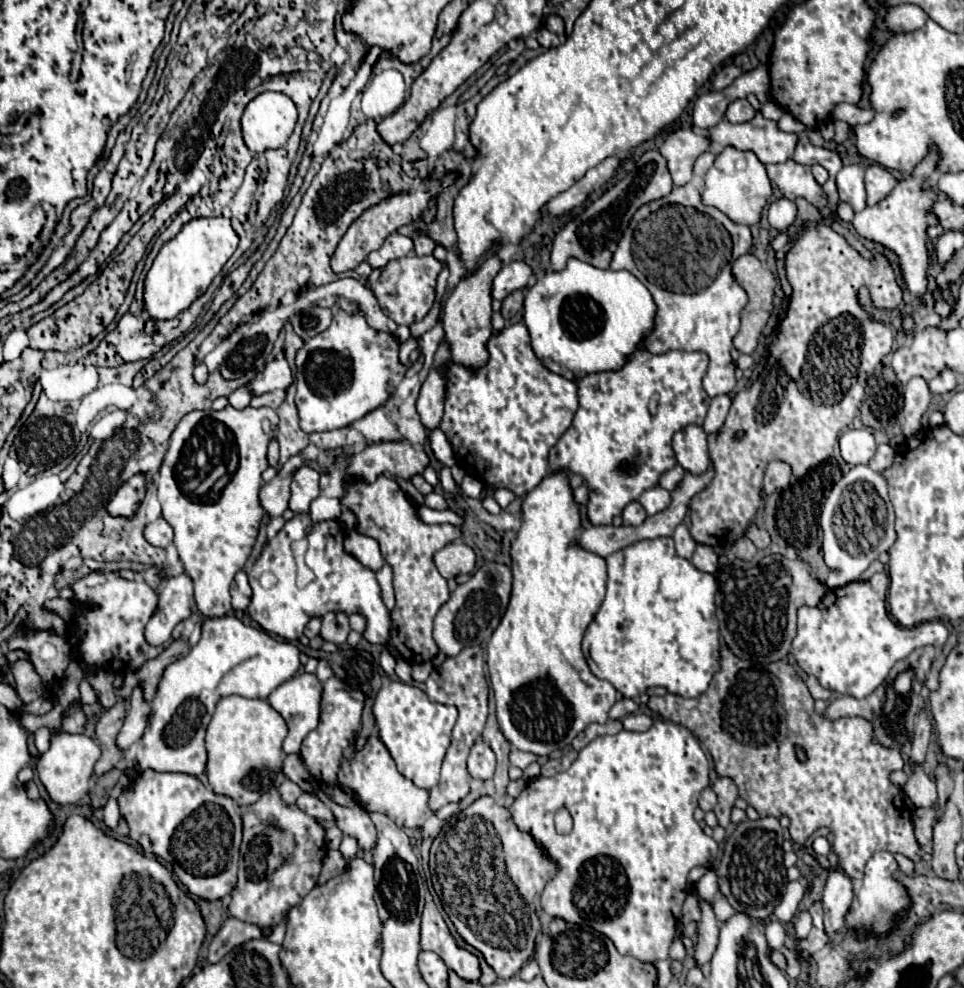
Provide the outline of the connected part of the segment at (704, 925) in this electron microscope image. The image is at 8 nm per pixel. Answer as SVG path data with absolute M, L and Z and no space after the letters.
M697 890L693 892L695 898L699 900L699 906L701 906L701 914L703 914L703 920L697 924L697 944L695 944L695 960L697 960L697 966L703 966L705 962L711 960L717 944L719 944L719 920L713 912L713 904L707 902L707 900L701 900Z

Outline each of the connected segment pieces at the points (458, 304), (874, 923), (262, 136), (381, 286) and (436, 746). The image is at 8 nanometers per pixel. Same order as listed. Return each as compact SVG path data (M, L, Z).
M489 256L485 260L485 264L481 264L481 268L469 276L463 278L455 292L451 294L451 298L445 302L443 306L443 330L445 330L445 342L449 344L449 362L459 364L459 366L467 366L469 370L479 370L481 366L487 364L489 360L489 350L487 350L487 342L493 336L493 324L491 324L491 286L493 286L493 278L497 276L501 268L501 262L497 256Z
M877 852L867 862L865 878L863 878L863 884L861 884L861 888L857 892L859 908L849 910L849 914L847 914L847 928L855 928L857 934L865 934L865 932L885 934L891 928L895 912L899 912L899 910L909 906L909 898L905 896L905 890L901 888L899 880L893 878L895 870L897 870L897 862L895 862L893 854L889 854L889 852Z
M263 92L257 98L253 98L241 118L241 128L243 128L243 138L245 144L251 152L263 152L269 148L283 148L289 140L289 136L295 130L297 124L297 106L293 100L281 92Z
M405 256L391 260L383 270L373 286L375 298L379 300L381 308L397 322L411 326L413 322L419 322L425 318L429 308L435 300L435 278L441 272L441 262L433 256Z
M389 680L377 694L373 714L379 738L391 752L397 770L417 788L433 788L439 782L441 762L451 744L451 730L457 722L457 708L431 702L423 690L400 680Z

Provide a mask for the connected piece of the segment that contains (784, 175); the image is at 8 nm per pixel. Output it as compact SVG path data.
M787 160L785 164L769 164L767 172L771 182L779 186L785 198L795 200L797 196L803 196L819 208L819 184L815 182L809 166L801 166L793 160Z

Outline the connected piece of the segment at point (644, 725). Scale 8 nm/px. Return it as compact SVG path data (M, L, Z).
M631 714L627 718L623 718L623 728L625 730L633 730L633 732L643 732L653 724L653 720L645 714Z

